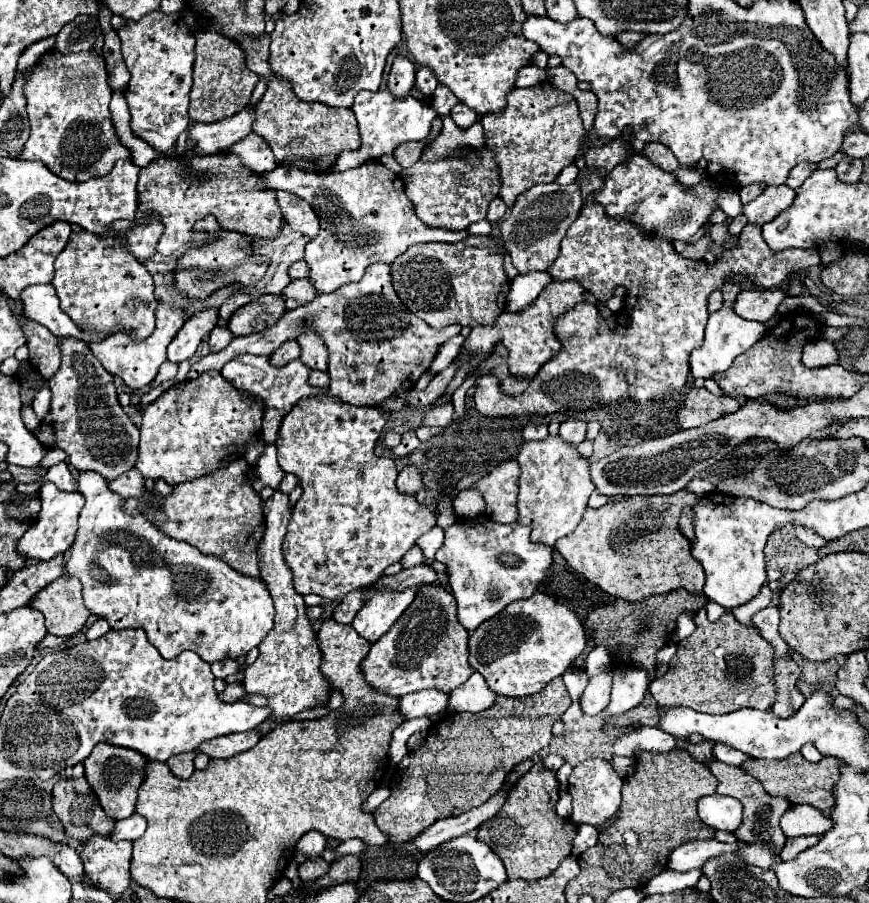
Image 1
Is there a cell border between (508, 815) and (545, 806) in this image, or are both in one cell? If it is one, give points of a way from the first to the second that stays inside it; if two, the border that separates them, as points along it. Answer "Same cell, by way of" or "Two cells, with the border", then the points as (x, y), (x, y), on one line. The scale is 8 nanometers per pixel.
Same cell, by way of (513, 808)

